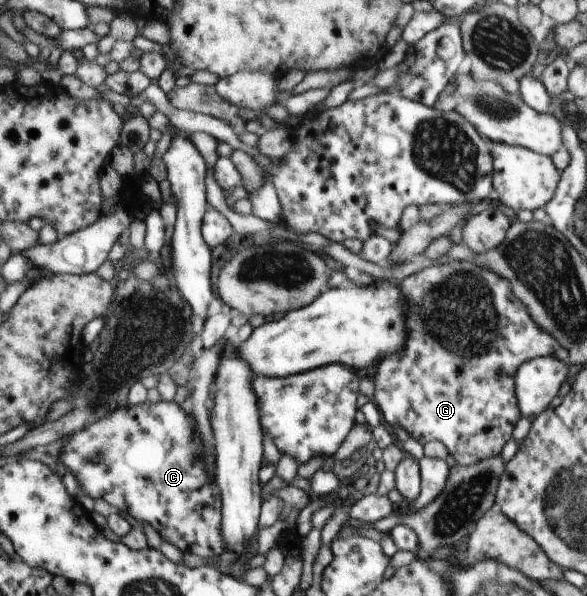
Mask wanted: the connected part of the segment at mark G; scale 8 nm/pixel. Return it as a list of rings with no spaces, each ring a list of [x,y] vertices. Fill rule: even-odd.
[[[450,261],[449,263],[440,264],[439,266],[430,266],[404,278],[398,285],[398,290],[402,290],[402,296],[406,300],[406,342],[402,346],[402,350],[394,352],[394,354],[384,354],[376,365],[376,374],[372,376],[374,383],[373,397],[375,406],[378,408],[383,423],[387,427],[402,428],[410,437],[421,445],[430,440],[438,440],[446,447],[447,454],[454,458],[454,462],[458,466],[468,466],[468,464],[476,464],[484,460],[484,458],[492,458],[496,456],[505,446],[505,442],[511,438],[514,424],[520,418],[520,410],[516,406],[516,398],[514,398],[514,373],[518,370],[518,366],[522,362],[528,362],[541,356],[552,356],[564,364],[569,363],[569,354],[544,330],[540,330],[534,320],[528,316],[526,306],[514,298],[508,280],[496,276],[494,272],[486,270],[486,268],[478,268],[472,261]]]

